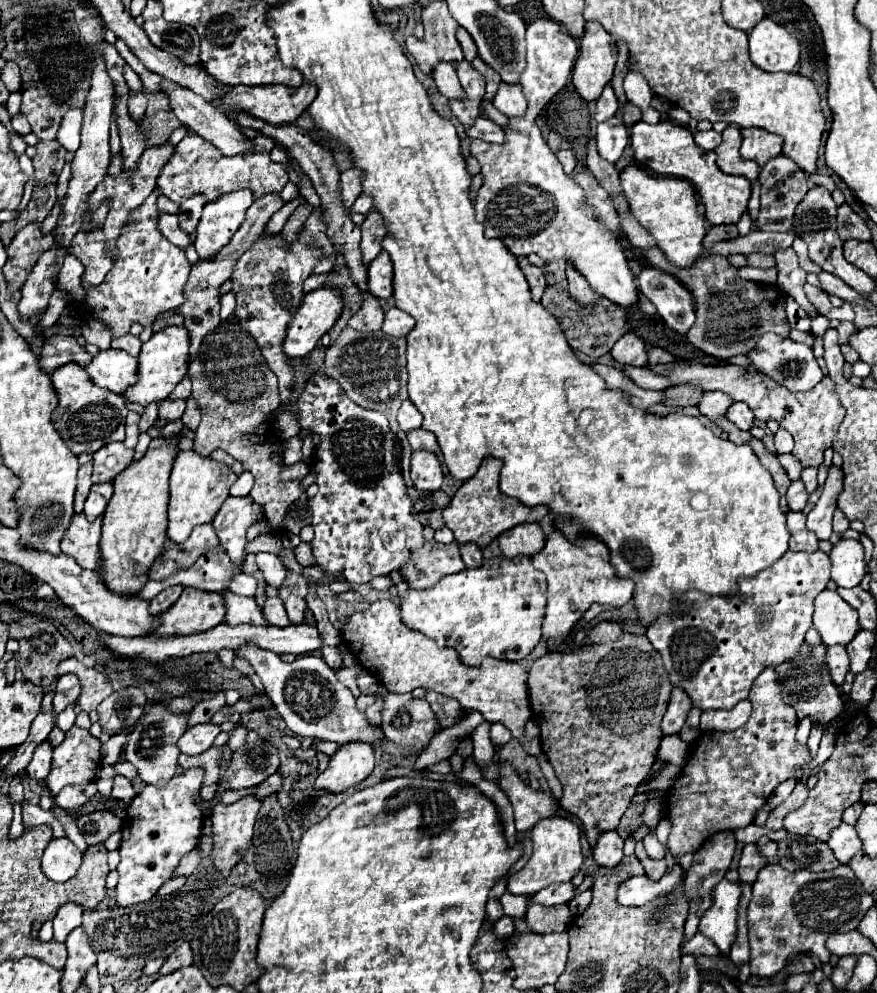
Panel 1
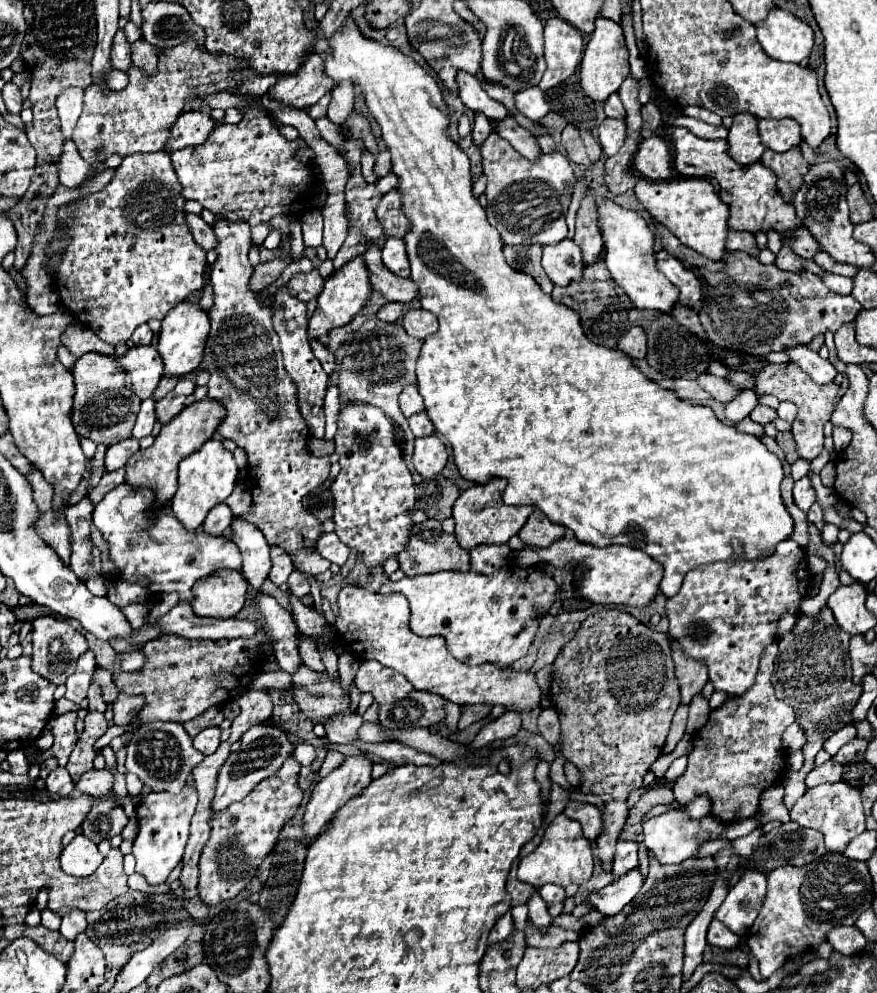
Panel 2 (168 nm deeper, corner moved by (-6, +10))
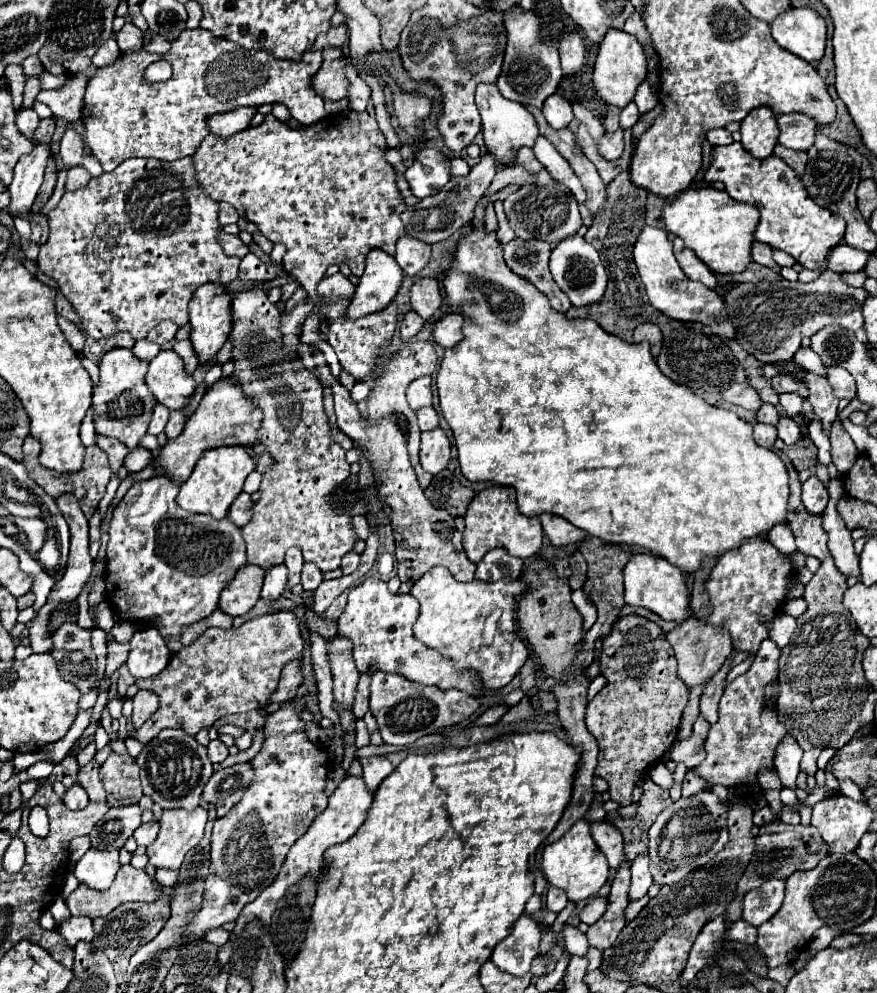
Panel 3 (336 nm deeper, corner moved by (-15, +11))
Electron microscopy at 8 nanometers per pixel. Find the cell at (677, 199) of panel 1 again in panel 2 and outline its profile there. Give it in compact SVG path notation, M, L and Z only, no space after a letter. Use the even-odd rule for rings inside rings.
M640 178L634 186L636 198L652 214L654 220L664 224L684 246L698 254L720 260L724 254L724 240L728 232L728 206L718 198L714 186L704 178L670 178L670 180L646 180Z

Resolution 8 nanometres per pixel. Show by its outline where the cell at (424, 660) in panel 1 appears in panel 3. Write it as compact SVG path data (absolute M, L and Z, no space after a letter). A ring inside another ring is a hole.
M369 577L349 591L345 611L337 619L337 633L341 637L351 639L359 673L397 673L421 685L435 685L439 689L459 689L471 695L479 693L481 685L479 679L473 677L473 673L459 671L453 661L425 647L421 641L415 641L413 623L417 621L417 617L419 601L413 595L391 593L385 581L381 581L379 577Z

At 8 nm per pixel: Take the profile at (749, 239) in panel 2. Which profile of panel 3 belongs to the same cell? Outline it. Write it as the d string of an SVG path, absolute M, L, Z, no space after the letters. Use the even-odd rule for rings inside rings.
M759 241L753 243L753 261L759 263L759 265L765 265L765 267L769 267L769 269L775 269L775 271L781 269L781 267L773 261L771 247L769 247L769 245L763 245L763 243L759 243Z

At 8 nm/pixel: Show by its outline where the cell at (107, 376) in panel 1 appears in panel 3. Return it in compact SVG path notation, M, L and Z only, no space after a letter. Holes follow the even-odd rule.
M161 351L149 363L147 387L167 409L183 409L195 393L195 379L187 375L183 359L175 351Z

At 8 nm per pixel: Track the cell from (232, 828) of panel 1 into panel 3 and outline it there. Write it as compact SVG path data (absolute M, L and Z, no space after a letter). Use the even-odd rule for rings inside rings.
M295 697L291 701L285 701L279 711L271 713L265 721L265 739L261 745L261 751L249 761L255 777L247 791L243 793L243 799L223 817L215 821L213 837L211 837L211 873L205 881L205 899L203 909L197 913L191 925L187 925L187 939L201 939L207 929L221 927L227 921L235 921L241 913L241 909L255 901L259 893L275 881L275 875L279 875L279 869L293 847L293 843L307 833L311 821L327 807L327 795L325 795L325 781L327 781L327 769L333 763L333 757L329 757L327 747L317 745L309 741L305 735L305 721L301 719L301 711L305 709L307 701L303 697Z

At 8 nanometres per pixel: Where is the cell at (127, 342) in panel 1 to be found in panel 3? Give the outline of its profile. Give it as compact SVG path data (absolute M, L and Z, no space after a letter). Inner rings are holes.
M161 321L157 327L153 327L153 329L149 331L147 339L163 345L163 343L167 343L167 341L173 341L177 329L179 329L179 325L175 325L173 321Z

